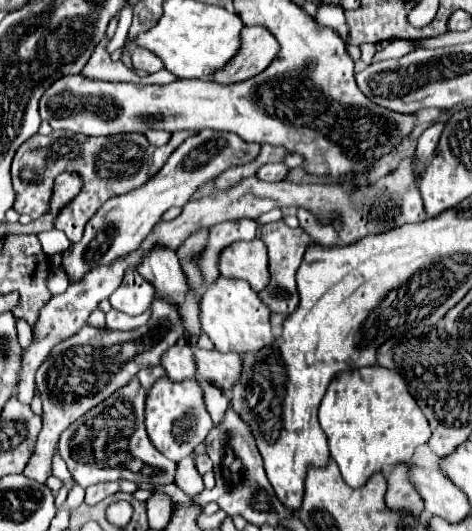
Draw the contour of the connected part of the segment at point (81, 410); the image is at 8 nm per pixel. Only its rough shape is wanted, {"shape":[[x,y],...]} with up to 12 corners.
{"shape":[[153,299],[133,331],[85,325],[37,371],[43,429],[23,471],[45,483],[59,435],[185,335]]}

